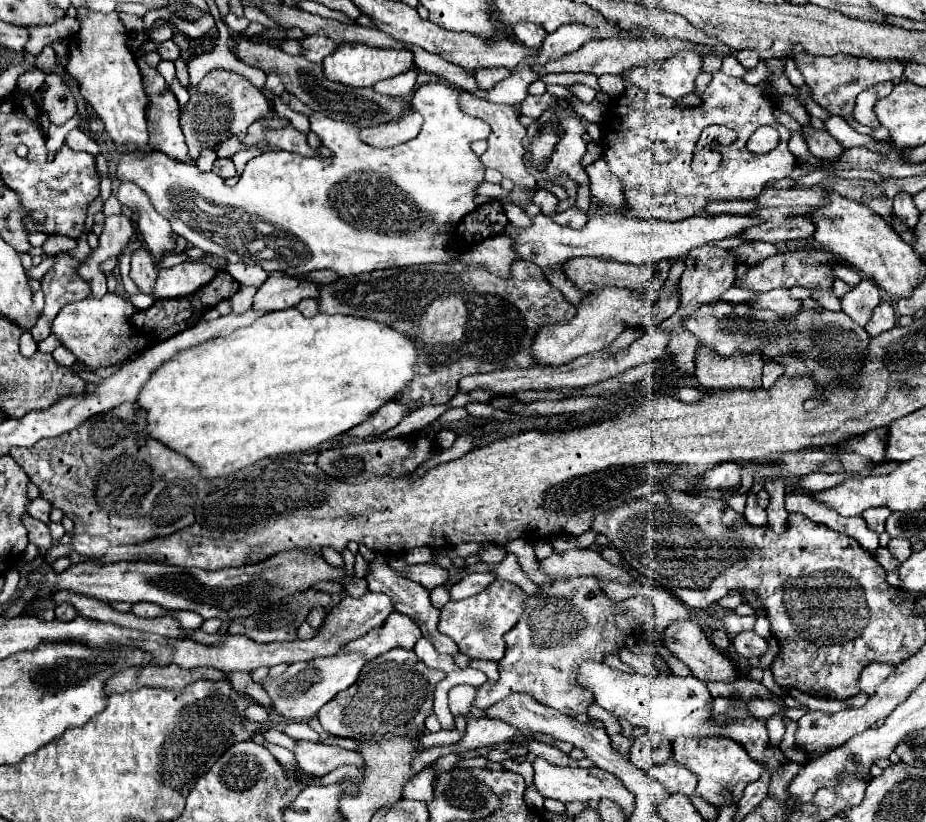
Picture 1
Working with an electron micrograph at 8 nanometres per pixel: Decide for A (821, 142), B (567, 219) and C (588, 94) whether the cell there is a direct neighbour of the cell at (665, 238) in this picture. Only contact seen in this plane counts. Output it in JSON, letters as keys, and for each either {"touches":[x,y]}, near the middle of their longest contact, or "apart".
{"A":"apart","B":{"touches":[566,225]},"C":"apart"}

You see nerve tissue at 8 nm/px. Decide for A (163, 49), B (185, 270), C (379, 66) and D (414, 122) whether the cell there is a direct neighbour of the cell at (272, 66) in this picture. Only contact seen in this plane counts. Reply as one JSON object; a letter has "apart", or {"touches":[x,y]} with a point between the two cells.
{"A":"apart","B":"apart","C":{"touches":[341,82]},"D":{"touches":[387,122]}}

